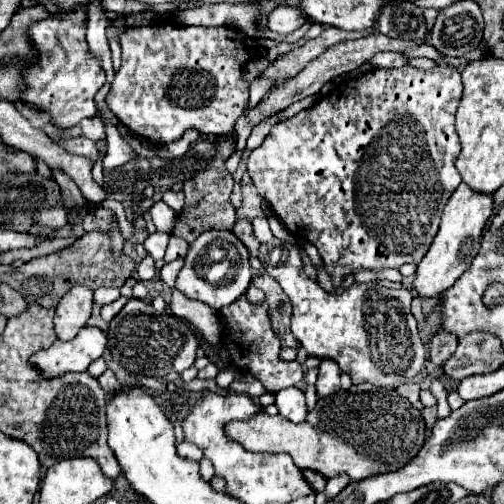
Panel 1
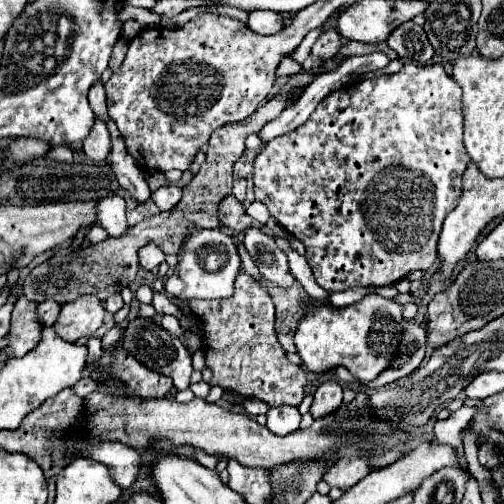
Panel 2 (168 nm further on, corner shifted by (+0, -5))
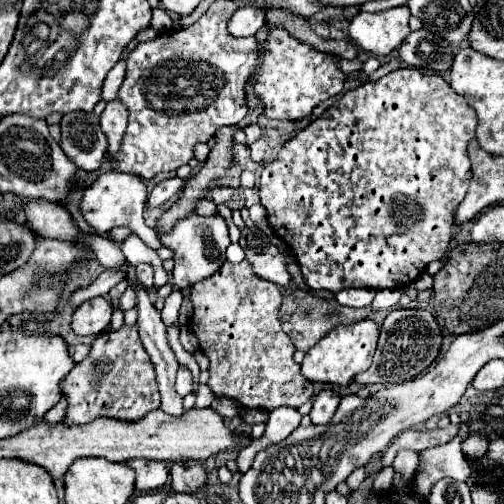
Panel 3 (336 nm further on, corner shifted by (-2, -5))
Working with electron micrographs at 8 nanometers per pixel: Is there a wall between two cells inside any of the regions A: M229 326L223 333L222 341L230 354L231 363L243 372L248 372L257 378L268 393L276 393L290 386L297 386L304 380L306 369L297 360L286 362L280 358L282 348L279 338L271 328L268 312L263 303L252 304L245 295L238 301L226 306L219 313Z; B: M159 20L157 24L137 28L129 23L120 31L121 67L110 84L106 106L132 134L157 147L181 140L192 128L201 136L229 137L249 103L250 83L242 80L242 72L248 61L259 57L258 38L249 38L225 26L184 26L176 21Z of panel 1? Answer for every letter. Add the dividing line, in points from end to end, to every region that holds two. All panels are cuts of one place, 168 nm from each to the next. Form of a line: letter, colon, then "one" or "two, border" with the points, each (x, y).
A: one
B: one

